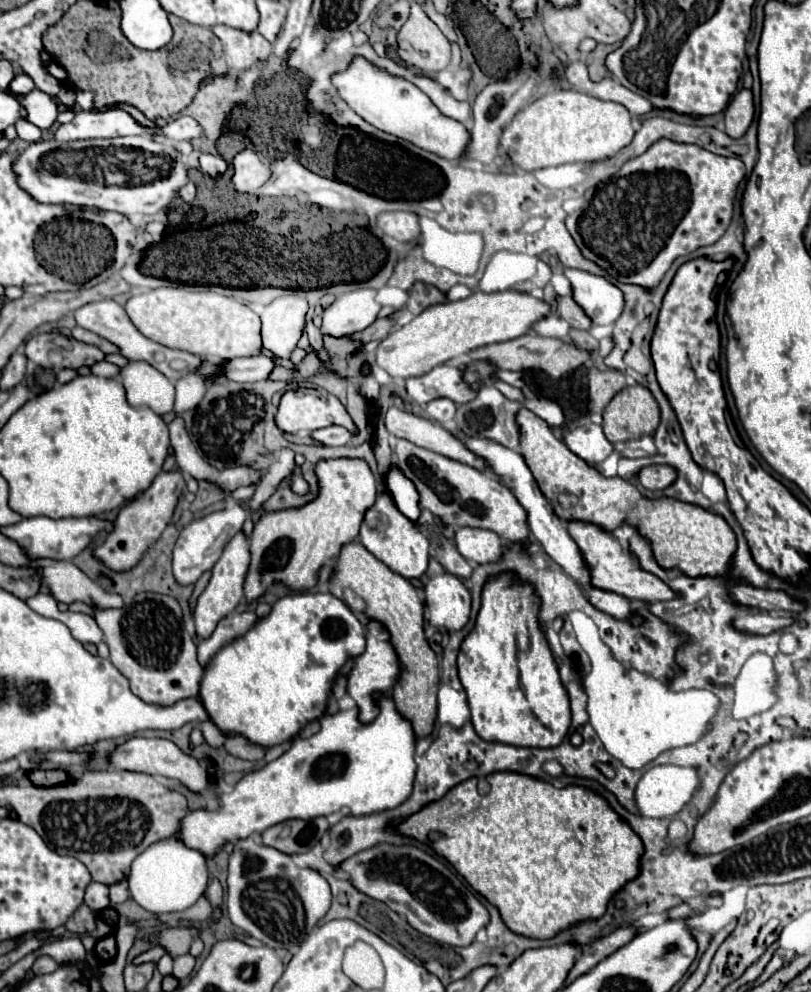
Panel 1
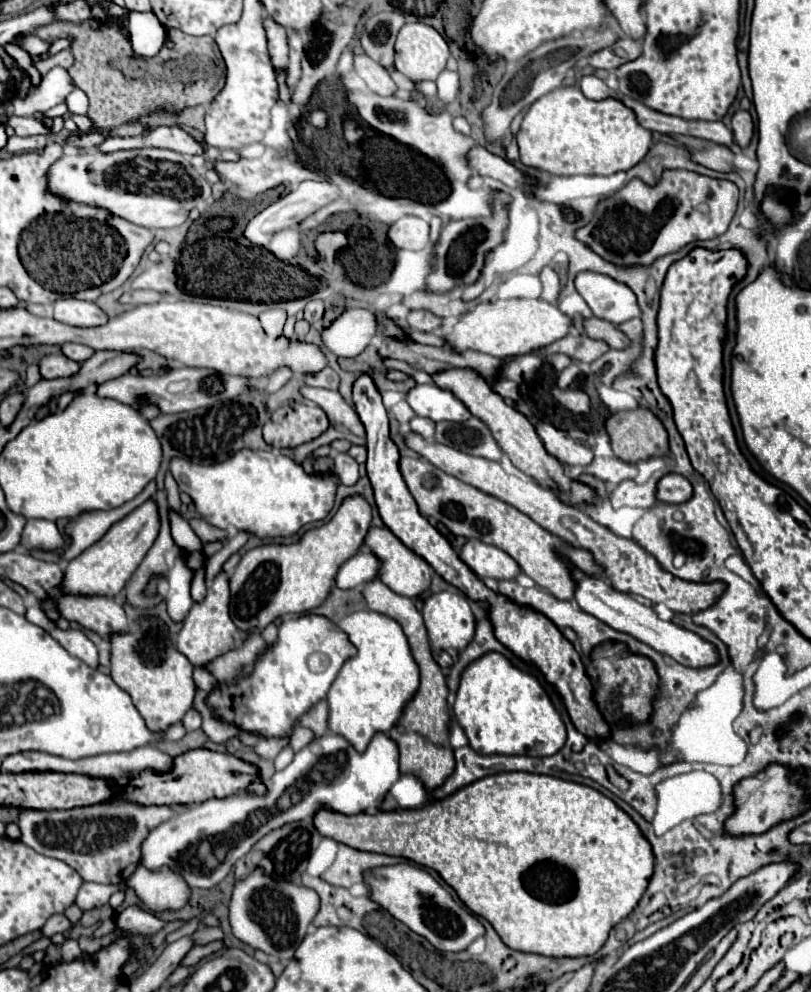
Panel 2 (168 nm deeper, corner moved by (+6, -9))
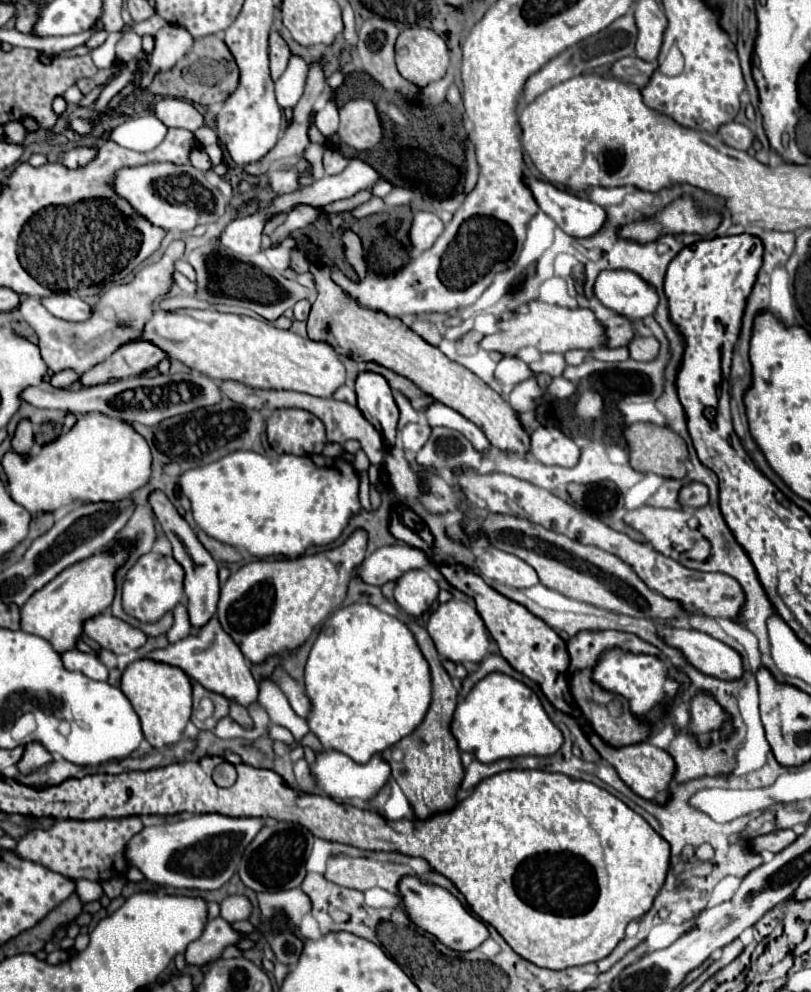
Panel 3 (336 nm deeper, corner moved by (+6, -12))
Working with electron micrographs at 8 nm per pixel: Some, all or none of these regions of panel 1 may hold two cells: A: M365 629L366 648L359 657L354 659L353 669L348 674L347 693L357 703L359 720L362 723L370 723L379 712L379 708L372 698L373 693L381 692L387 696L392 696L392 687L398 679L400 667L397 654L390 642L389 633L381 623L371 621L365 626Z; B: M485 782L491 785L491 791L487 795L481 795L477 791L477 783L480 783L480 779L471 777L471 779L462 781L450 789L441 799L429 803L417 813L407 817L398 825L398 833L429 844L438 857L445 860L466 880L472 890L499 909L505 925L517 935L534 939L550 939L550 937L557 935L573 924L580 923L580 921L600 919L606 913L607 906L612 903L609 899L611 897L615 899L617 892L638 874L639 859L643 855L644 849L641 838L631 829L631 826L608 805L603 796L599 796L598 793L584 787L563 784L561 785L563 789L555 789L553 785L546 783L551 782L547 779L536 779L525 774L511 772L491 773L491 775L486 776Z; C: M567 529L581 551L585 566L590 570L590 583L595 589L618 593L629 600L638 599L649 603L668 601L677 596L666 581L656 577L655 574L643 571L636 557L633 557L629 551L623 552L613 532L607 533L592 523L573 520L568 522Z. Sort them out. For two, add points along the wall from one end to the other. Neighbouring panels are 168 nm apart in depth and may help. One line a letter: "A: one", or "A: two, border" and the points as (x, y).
A: one
B: one
C: one

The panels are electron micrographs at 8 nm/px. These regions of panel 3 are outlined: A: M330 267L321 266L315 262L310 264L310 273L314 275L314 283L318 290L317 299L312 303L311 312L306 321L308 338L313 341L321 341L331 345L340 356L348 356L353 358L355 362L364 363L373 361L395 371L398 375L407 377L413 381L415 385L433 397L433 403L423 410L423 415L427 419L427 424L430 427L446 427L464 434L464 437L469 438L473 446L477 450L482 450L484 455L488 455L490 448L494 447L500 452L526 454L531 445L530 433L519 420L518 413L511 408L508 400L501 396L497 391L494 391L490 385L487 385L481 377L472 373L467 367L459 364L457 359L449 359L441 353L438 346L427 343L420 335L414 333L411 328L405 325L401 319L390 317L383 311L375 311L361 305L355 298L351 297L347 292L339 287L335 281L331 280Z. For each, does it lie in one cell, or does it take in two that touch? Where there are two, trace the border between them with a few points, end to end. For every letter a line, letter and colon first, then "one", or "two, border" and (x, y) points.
A: two, border (433, 400), (438, 400), (450, 406), (474, 422), (482, 430), (492, 446)

